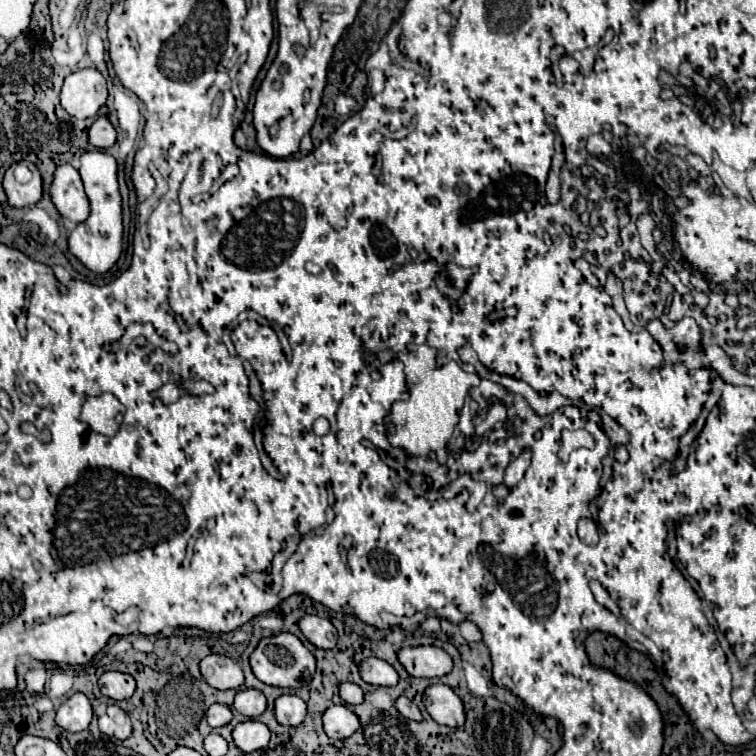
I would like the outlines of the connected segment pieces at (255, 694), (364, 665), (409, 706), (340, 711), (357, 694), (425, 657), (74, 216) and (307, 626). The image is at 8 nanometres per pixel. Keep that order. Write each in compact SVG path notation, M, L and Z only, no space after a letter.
M244 688L238 690L234 696L234 708L244 714L246 718L256 718L266 710L266 698L260 690L254 688Z
M364 658L358 664L358 670L360 670L362 680L374 686L396 686L398 682L396 670L380 658Z
M398 696L396 702L394 702L394 706L396 706L396 710L398 710L404 718L408 718L408 720L422 720L422 714L420 714L418 706L412 704L406 696Z
M344 706L344 708L326 708L322 714L322 726L328 738L344 740L360 728L360 722L358 716Z
M352 682L340 684L340 690L338 692L340 692L342 702L346 702L346 704L360 704L364 700L364 692L360 690L360 686L356 686Z
M436 646L400 648L396 656L410 676L436 678L436 676L444 676L452 670L452 658Z
M70 164L58 166L54 170L54 178L50 184L50 198L58 210L58 214L74 224L84 222L88 218L88 198L80 180L80 174Z
M304 616L298 620L298 628L316 648L330 650L336 646L336 628L328 618L320 616Z

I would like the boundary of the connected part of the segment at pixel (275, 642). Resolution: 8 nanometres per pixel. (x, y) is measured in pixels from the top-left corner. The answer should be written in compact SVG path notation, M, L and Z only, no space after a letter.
M280 632L268 638L262 638L254 652L250 654L250 668L258 680L270 686L280 688L300 688L304 682L308 682L316 670L316 660L308 652L308 648L290 632Z

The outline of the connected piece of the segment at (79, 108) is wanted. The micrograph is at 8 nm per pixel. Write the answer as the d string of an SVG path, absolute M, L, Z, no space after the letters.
M94 68L68 74L60 88L60 106L74 118L92 118L108 98L104 76Z

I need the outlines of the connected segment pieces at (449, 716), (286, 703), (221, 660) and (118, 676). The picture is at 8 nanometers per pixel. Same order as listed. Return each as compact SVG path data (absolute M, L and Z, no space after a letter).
M432 684L424 690L422 702L426 712L444 726L462 726L464 724L464 706L462 700L446 684Z
M282 694L274 702L274 714L282 726L298 726L306 718L306 704L296 694Z
M210 654L200 660L200 674L216 690L238 690L244 684L242 668L236 660L224 654Z
M104 672L98 678L98 686L100 686L102 694L112 700L126 700L136 690L134 678L130 674L122 674L122 672Z

